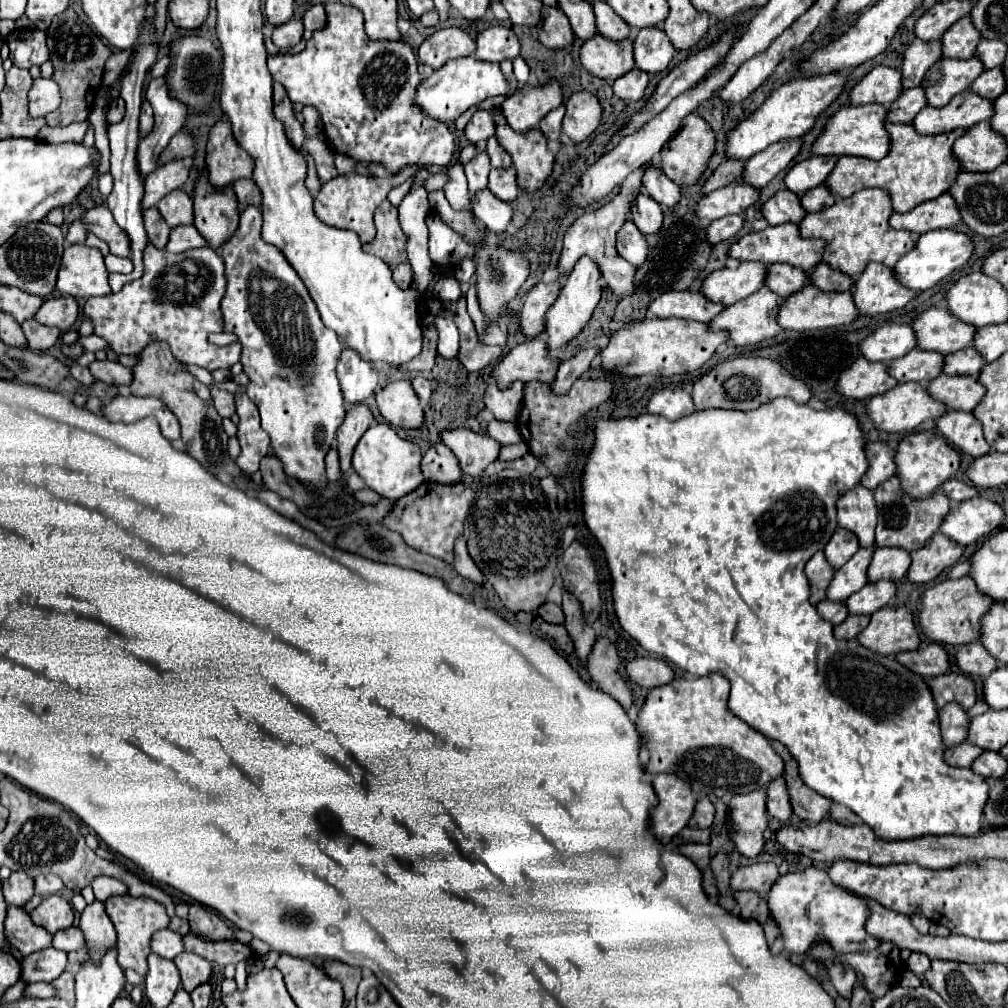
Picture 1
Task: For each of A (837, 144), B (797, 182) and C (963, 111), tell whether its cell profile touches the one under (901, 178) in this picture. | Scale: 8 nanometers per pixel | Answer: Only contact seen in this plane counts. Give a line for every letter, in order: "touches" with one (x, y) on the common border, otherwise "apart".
A: touches (868, 157)
B: touches (831, 171)
C: touches (934, 134)

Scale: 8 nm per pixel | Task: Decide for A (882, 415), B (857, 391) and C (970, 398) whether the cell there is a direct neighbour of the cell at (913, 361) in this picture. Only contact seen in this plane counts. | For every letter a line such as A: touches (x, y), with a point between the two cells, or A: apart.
A: touches (912, 381)
B: touches (890, 375)
C: touches (933, 379)

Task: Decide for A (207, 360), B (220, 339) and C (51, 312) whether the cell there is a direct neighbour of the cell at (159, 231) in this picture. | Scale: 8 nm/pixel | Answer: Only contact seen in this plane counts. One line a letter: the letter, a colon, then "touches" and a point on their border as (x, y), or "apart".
A: touches (155, 246)
B: apart
C: apart

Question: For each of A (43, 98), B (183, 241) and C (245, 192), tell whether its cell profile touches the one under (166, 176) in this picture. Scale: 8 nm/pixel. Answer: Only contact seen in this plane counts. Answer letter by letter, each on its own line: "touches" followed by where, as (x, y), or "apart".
A: apart
B: apart
C: apart

